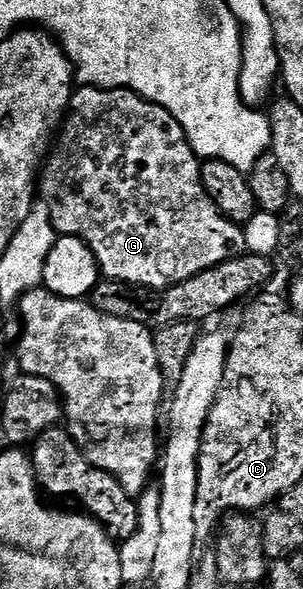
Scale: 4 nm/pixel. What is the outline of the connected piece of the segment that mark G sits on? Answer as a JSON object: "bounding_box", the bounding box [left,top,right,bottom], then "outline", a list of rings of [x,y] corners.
{"bounding_box":[38,86,245,291],"outline":[[[81,86],[79,89],[73,90],[72,100],[68,102],[68,110],[62,120],[62,126],[59,128],[58,138],[43,164],[42,174],[38,179],[38,191],[42,196],[42,202],[50,209],[50,217],[57,232],[60,235],[73,235],[81,239],[94,253],[104,279],[112,279],[116,283],[126,283],[137,289],[161,291],[164,287],[173,287],[176,283],[194,277],[199,271],[205,271],[222,261],[232,259],[245,250],[241,224],[227,219],[218,209],[218,205],[214,205],[214,201],[210,201],[210,197],[202,185],[200,164],[201,160],[192,151],[192,145],[189,143],[182,125],[178,125],[176,118],[166,109],[162,109],[156,103],[151,103],[149,99],[144,99],[141,95],[136,95],[127,87]]]}

